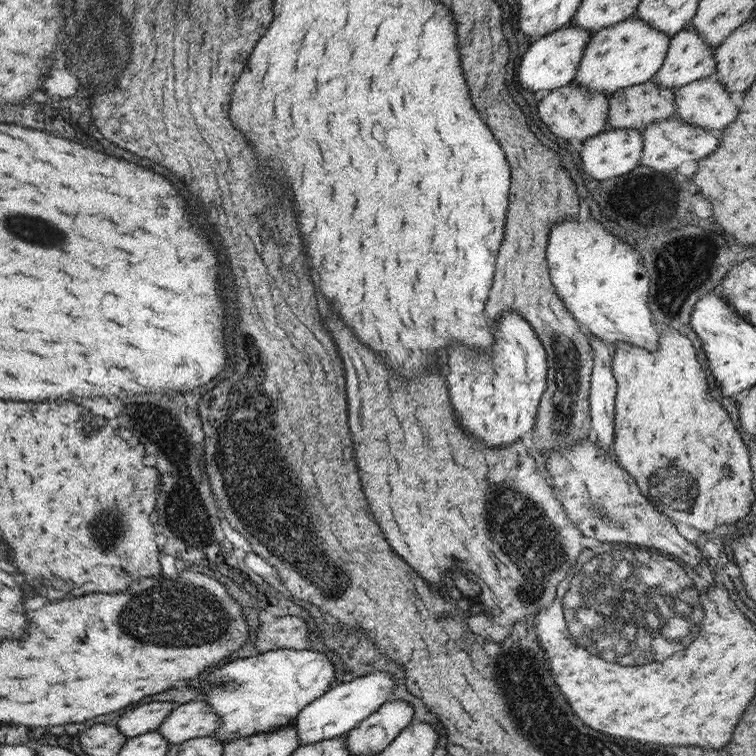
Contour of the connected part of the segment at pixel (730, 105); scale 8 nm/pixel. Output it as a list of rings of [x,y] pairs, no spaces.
[[[711,76],[677,88],[674,103],[675,117],[715,133],[738,115],[738,96],[729,94]]]

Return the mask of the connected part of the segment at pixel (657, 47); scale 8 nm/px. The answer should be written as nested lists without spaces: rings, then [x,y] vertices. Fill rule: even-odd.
[[[635,16],[599,29],[590,35],[583,51],[573,83],[589,91],[609,97],[620,88],[629,88],[651,79],[665,58],[670,37],[645,24]]]

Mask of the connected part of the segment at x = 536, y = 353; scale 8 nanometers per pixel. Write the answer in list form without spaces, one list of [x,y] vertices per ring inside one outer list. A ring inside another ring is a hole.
[[[505,312],[490,326],[490,357],[476,355],[469,347],[453,344],[447,348],[445,360],[449,366],[449,374],[446,374],[448,397],[457,424],[487,449],[505,448],[515,444],[521,434],[529,434],[549,377],[544,348],[521,315]]]

